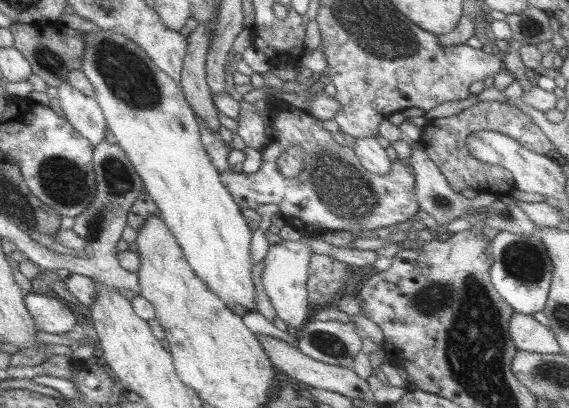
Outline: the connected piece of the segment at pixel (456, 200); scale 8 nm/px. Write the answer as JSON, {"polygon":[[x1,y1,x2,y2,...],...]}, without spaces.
{"polygon":[[417,141,409,142,411,147,411,154,408,156,408,164,413,167,415,172,414,187,415,197,419,206,419,211,426,212,432,217,430,221,431,225,442,226,443,224,449,224,453,220,457,220,464,216,465,211,469,209,481,209,487,208,497,200,496,195,491,193,481,193,476,198,464,198,460,193,456,193,448,183,448,180,443,176,443,173,439,170,439,167,429,158,429,155,424,149,417,143]]}

